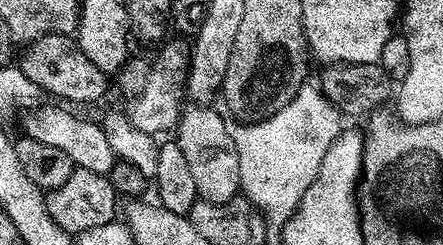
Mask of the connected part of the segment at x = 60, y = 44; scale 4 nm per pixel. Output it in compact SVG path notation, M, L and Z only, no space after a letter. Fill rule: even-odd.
M48 34L23 48L18 66L35 88L72 103L96 103L108 89L107 74L94 66L82 53L79 44L69 35Z

